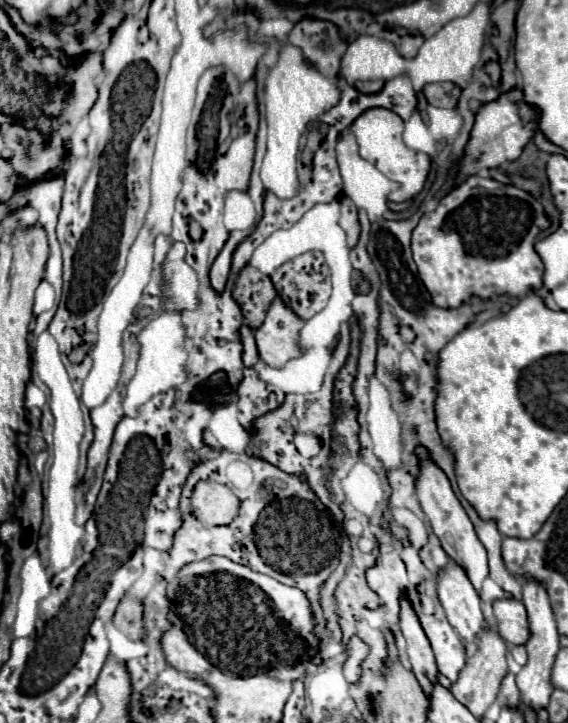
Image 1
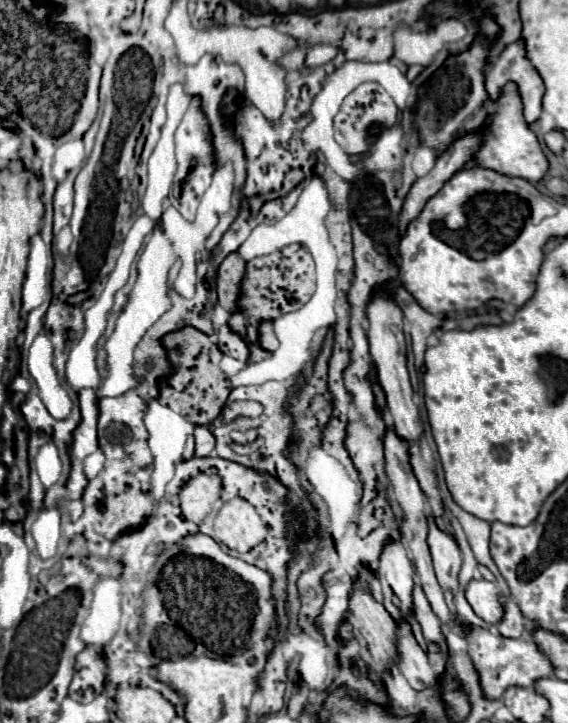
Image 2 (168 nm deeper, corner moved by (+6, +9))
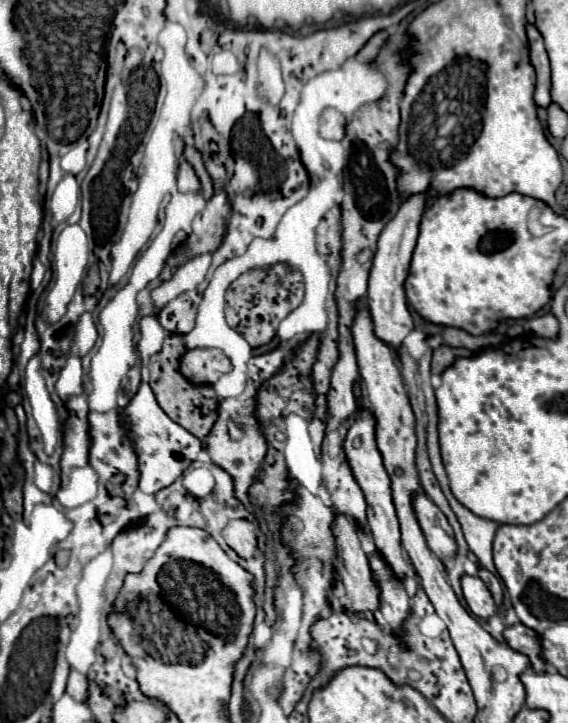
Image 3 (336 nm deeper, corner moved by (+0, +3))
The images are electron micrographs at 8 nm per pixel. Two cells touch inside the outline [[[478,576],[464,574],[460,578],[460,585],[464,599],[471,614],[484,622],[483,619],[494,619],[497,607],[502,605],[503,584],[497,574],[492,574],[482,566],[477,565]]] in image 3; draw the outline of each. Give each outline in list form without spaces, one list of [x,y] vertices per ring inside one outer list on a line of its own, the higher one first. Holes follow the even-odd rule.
[[[482,564],[477,565],[478,576],[486,587],[490,590],[490,594],[492,598],[494,598],[494,602],[496,602],[496,606],[501,606],[503,601],[503,584],[501,580],[499,580],[497,574],[492,574],[491,571],[488,571],[482,566]]]
[[[464,574],[460,578],[460,585],[469,612],[480,622],[484,622],[483,619],[488,617],[491,617],[491,620],[494,619],[497,613],[496,602],[484,581],[480,577]]]

